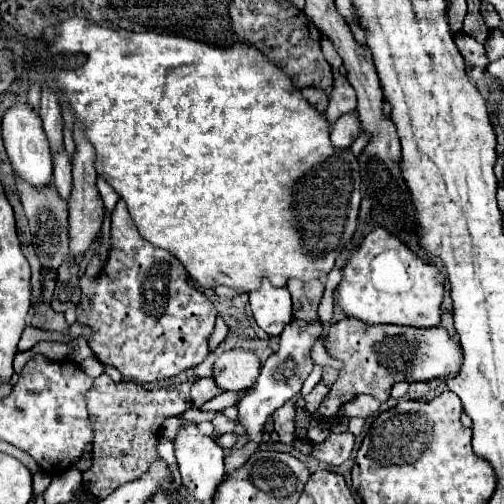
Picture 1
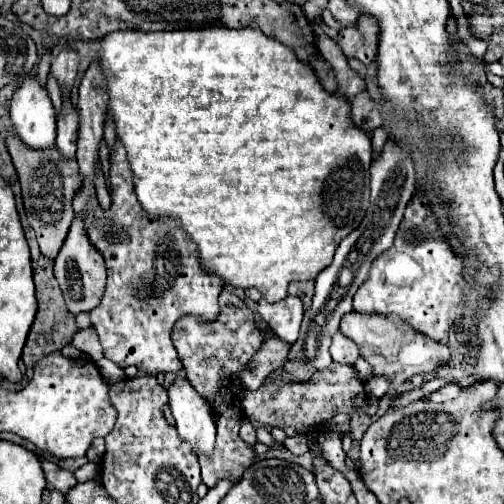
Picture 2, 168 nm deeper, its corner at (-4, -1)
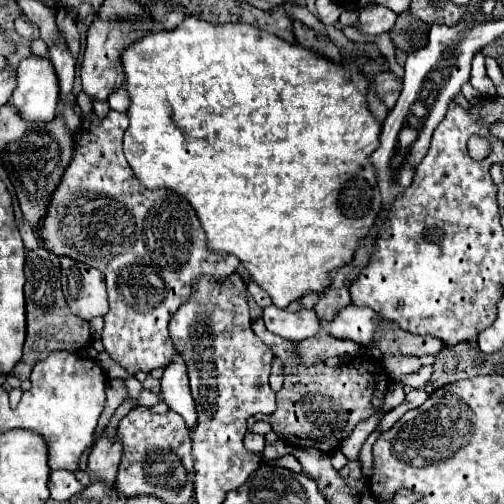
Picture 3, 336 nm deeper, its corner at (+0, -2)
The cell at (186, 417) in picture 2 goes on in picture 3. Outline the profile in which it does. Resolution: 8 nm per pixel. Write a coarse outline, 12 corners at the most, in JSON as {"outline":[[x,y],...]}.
{"outline":[[180,355],[164,369],[164,403],[196,425],[186,363]]}

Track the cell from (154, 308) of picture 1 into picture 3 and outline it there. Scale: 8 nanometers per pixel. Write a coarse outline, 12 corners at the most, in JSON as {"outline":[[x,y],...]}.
{"outline":[[94,111],[40,235],[104,273],[106,353],[128,373],[176,355],[168,321],[208,251],[182,195],[148,191],[126,113]]}

